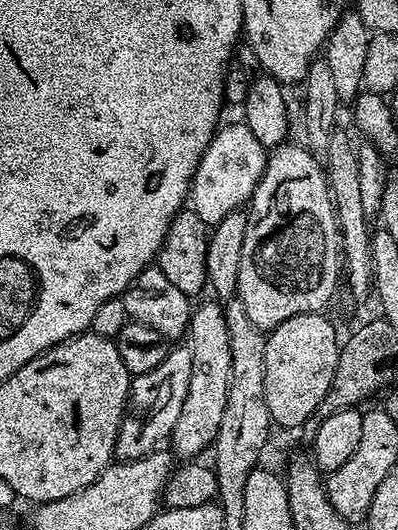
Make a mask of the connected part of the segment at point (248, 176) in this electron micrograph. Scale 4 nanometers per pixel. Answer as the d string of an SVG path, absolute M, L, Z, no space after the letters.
M238 124L238 126L222 125L217 133L214 134L213 139L209 141L209 146L199 160L197 171L193 177L193 184L189 188L188 205L199 216L199 220L205 222L206 227L212 228L217 226L219 220L223 220L223 216L242 209L246 205L244 202L256 190L259 190L266 161L267 148L263 144L259 144L259 140L255 140L255 132L251 132L249 126L244 124Z

